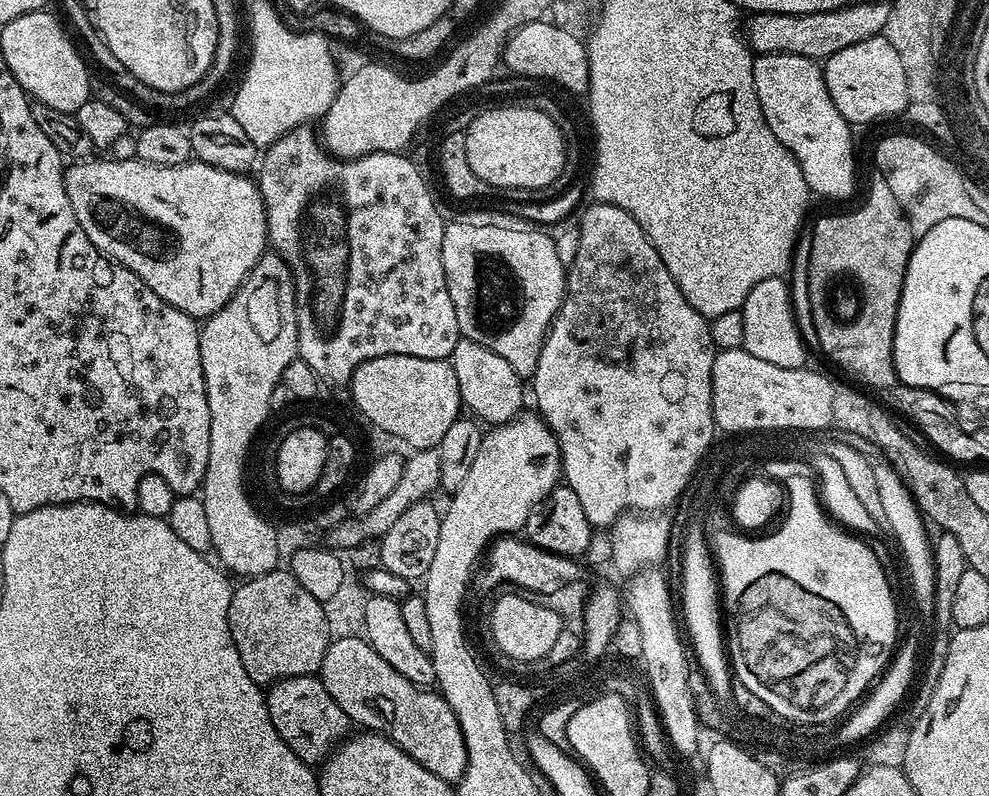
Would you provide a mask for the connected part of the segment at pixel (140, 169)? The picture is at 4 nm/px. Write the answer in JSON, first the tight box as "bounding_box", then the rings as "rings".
{"bounding_box":[64,158,268,318],"rings":[[[89,158],[83,162],[72,162],[65,167],[64,181],[66,182],[66,192],[70,198],[70,206],[74,206],[74,214],[78,218],[78,226],[86,230],[86,238],[94,242],[94,246],[109,260],[122,265],[126,270],[130,270],[158,298],[162,298],[170,306],[182,310],[187,316],[193,318],[207,318],[213,316],[242,286],[242,282],[254,270],[258,258],[263,256],[268,243],[268,223],[266,222],[266,210],[264,209],[264,200],[260,197],[260,185],[255,179],[247,180],[247,175],[238,172],[227,172],[221,168],[215,168],[209,164],[204,164],[200,160],[193,159],[182,166],[154,166],[147,164],[135,158],[129,160],[96,160]]]}

